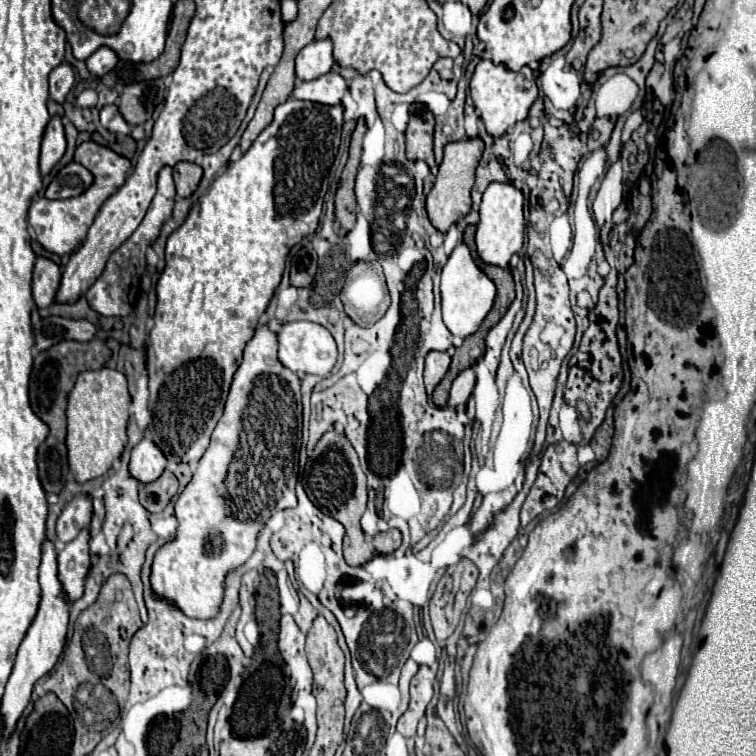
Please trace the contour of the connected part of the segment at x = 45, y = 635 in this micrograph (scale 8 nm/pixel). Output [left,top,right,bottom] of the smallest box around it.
[1,540,71,738]

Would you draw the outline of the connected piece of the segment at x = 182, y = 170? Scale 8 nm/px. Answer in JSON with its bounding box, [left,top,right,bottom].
[173,162,203,198]

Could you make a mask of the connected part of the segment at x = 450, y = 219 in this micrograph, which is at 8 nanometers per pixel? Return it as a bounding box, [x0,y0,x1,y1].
[427,138,483,232]

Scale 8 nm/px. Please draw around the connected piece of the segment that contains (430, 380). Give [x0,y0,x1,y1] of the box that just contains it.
[425,352,449,396]

